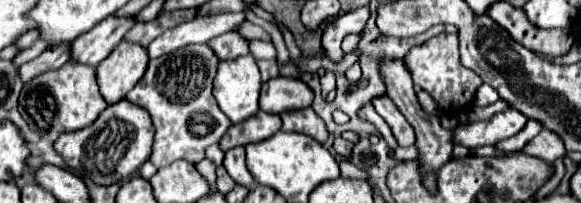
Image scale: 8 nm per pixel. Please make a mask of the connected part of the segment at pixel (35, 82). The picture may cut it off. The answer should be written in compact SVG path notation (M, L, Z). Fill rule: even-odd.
M77 61L65 63L61 69L45 71L27 81L21 91L21 113L39 129L53 129L57 133L79 131L89 127L107 107L95 81L95 67Z

